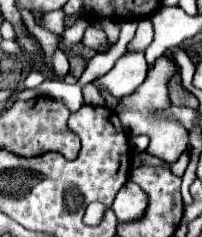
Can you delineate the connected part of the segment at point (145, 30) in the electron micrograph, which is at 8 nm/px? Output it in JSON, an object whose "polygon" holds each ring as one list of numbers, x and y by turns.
{"polygon":[[150,18,139,20,135,37,127,46,128,51,144,51,152,42,154,36,153,25]]}

